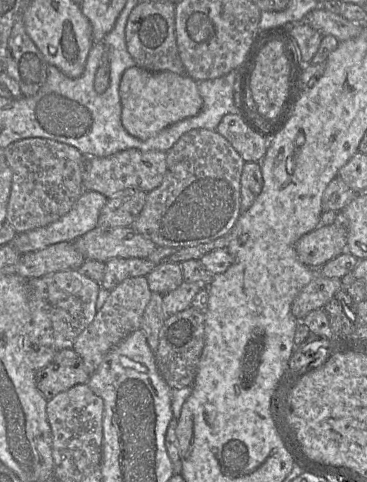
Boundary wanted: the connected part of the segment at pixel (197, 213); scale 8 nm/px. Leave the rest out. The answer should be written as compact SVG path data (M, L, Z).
M193 129L183 134L173 147L166 152L167 154L167 170L161 184L155 189L147 192L146 202L136 220L132 223L132 227L135 231L143 236L151 239L158 247L170 247L181 248L189 247L197 244L210 242L219 237L225 236L233 228L237 222L239 216L242 213L241 210L241 175L245 164L241 155L233 148L231 143L225 139L217 131L211 131L208 129Z

